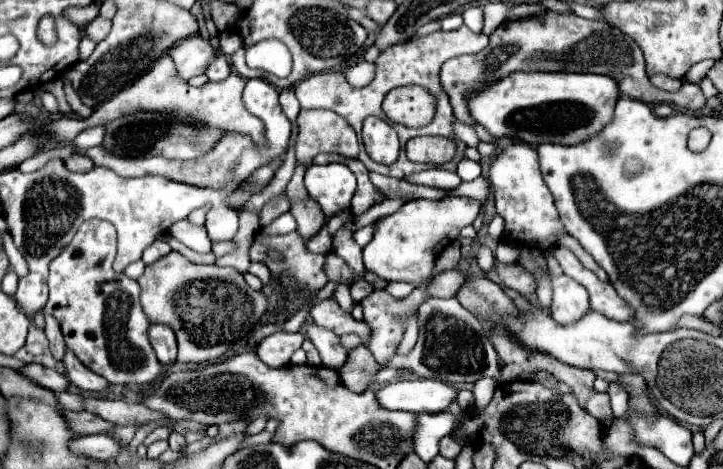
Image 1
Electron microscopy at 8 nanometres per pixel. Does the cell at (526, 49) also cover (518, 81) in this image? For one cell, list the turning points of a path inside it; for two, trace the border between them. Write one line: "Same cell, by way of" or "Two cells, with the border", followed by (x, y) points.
Two cells, with the border (466, 97), (468, 92), (478, 91), (480, 88), (485, 87), (487, 83), (495, 83), (496, 80), (512, 72), (577, 73)

